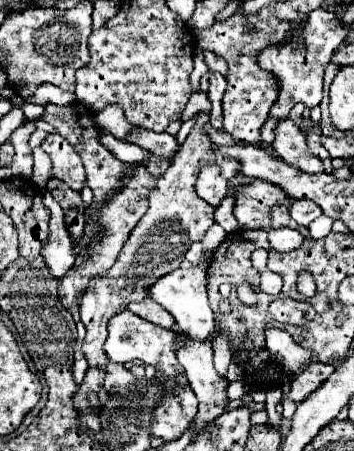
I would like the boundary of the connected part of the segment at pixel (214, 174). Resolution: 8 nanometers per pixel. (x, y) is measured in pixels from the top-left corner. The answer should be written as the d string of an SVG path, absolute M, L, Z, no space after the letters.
M220 167L202 169L196 182L196 191L209 205L218 207L228 195L228 181L220 177Z

